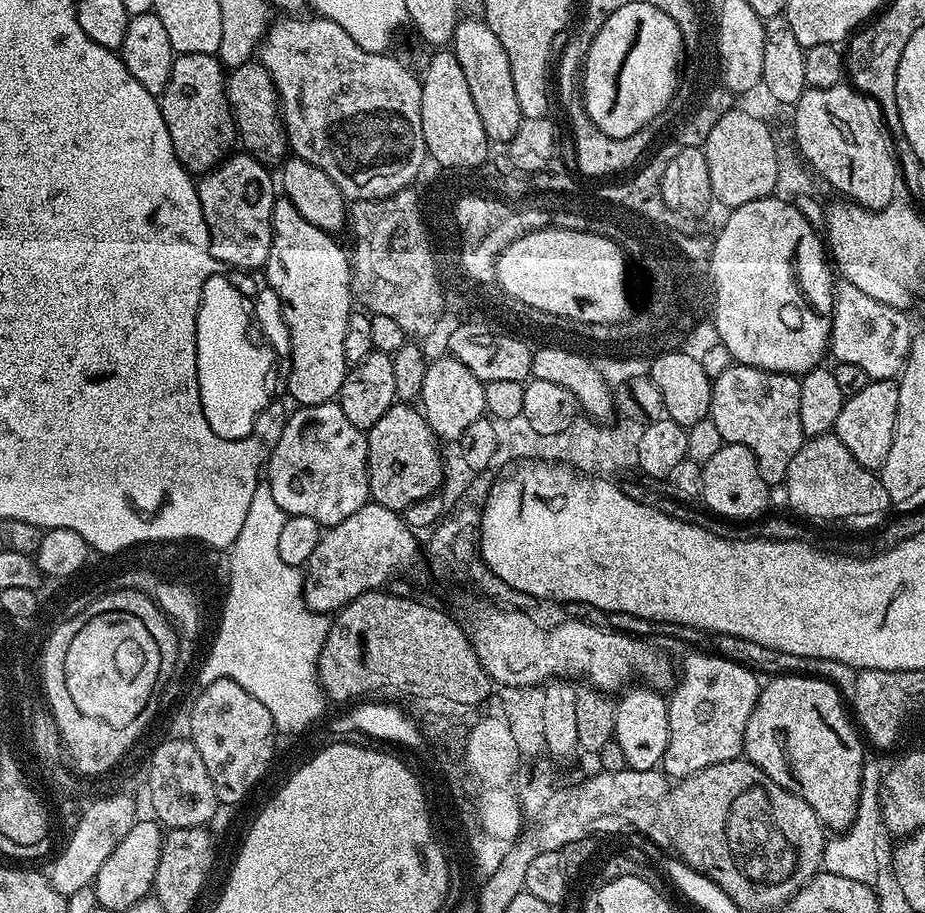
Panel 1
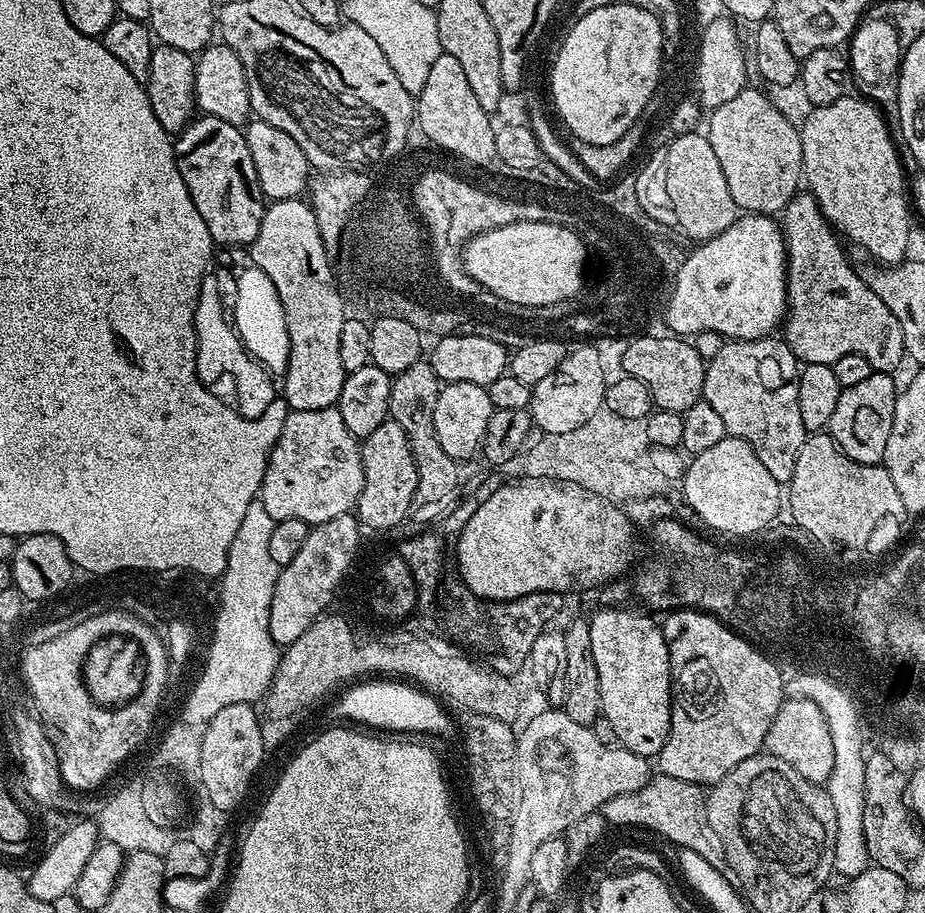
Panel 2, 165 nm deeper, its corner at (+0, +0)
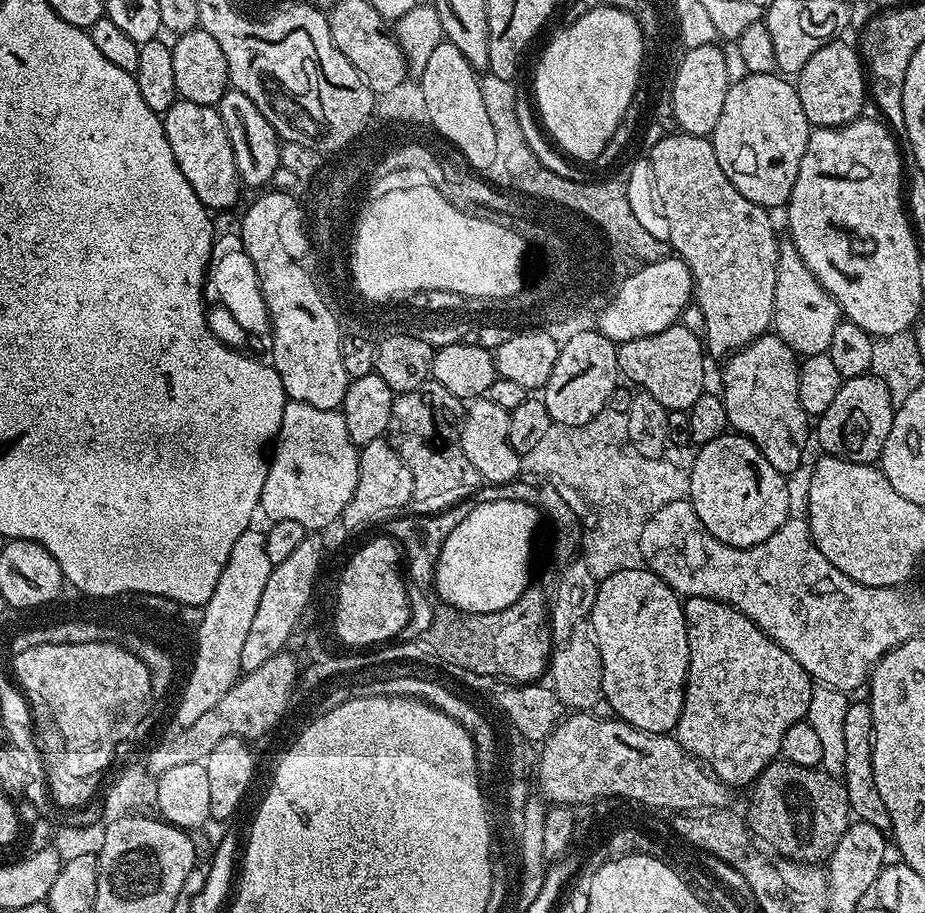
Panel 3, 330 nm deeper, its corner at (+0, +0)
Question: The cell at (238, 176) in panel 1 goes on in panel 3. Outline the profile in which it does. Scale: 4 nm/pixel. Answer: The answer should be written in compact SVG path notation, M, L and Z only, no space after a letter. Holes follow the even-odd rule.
M177 98L162 113L162 119L164 133L170 142L170 150L174 150L174 162L178 170L186 174L186 182L194 186L194 194L198 194L205 208L235 209L242 181L238 174L238 166L234 162L234 150L230 146L230 138L226 138L226 130L222 126L219 111L213 106L202 106L198 102Z

